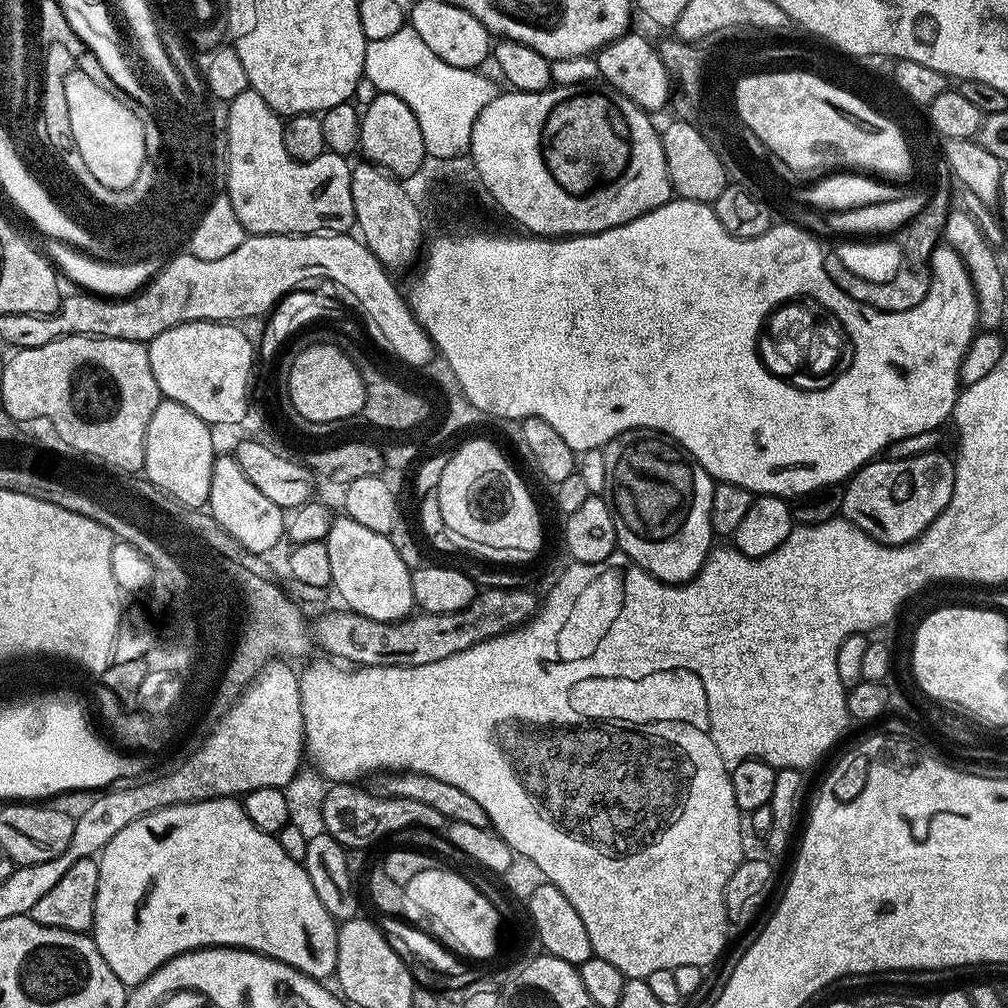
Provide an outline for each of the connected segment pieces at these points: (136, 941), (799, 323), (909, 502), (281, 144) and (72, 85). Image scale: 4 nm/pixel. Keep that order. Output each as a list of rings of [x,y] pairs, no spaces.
[[[215,796],[213,800],[195,800],[189,804],[175,804],[174,806],[166,806],[162,810],[154,810],[150,814],[146,814],[142,818],[130,822],[130,826],[126,826],[126,830],[120,830],[118,834],[110,840],[108,845],[104,847],[104,851],[100,853],[98,863],[100,866],[100,877],[98,878],[98,894],[96,895],[96,914],[95,922],[92,923],[90,929],[90,935],[92,939],[95,940],[98,950],[102,954],[102,958],[106,958],[106,966],[110,966],[110,970],[114,970],[116,977],[118,977],[125,986],[140,984],[146,978],[150,978],[150,976],[166,962],[173,960],[175,956],[180,956],[184,952],[193,952],[199,948],[245,948],[251,952],[260,952],[263,956],[272,956],[275,960],[286,962],[290,966],[294,966],[302,974],[313,976],[315,980],[321,982],[327,981],[336,971],[336,963],[338,962],[338,938],[336,937],[338,931],[337,921],[332,919],[332,915],[326,910],[326,906],[322,906],[322,902],[318,898],[317,892],[314,890],[314,882],[310,882],[310,878],[306,874],[303,863],[294,858],[290,858],[290,854],[286,854],[286,850],[282,850],[282,846],[276,836],[271,836],[262,830],[258,830],[258,826],[254,826],[254,822],[250,822],[244,805],[239,799],[230,796]]]
[[[797,293],[791,298],[783,299],[767,316],[760,319],[753,332],[753,355],[757,363],[767,375],[773,376],[784,387],[800,390],[797,377],[810,374],[813,337],[817,329],[830,320],[840,321],[838,314],[834,314],[815,294]]]
[[[943,451],[923,452],[910,458],[890,460],[877,458],[870,464],[864,464],[847,481],[844,488],[844,501],[840,507],[843,519],[849,520],[858,530],[865,532],[869,538],[879,544],[908,544],[917,540],[946,510],[954,494],[954,474],[956,466],[951,455],[943,456]]]
[[[252,88],[228,104],[226,195],[245,233],[253,236],[314,236],[347,233],[356,223],[350,194],[353,165],[325,150],[313,160],[296,160],[286,150],[284,120]]]
[[[76,66],[66,74],[64,94],[70,114],[70,130],[74,134],[78,154],[82,154],[90,174],[94,174],[98,180],[104,180],[104,184],[121,188],[123,184],[128,184],[128,180],[138,178],[142,170],[144,120],[136,117],[135,110],[127,108],[128,104],[111,87],[105,87],[90,73]]]

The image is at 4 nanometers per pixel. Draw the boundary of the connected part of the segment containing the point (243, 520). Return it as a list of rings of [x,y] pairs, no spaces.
[[[217,455],[216,461],[212,464],[212,485],[206,505],[207,511],[217,522],[222,525],[246,550],[257,554],[265,554],[281,539],[286,536],[286,512],[279,508],[246,474],[242,474],[242,466],[238,466],[235,455]]]

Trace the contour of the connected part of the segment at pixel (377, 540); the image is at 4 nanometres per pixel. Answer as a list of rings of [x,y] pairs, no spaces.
[[[340,514],[333,519],[326,543],[330,554],[331,587],[336,588],[351,611],[391,624],[413,615],[416,599],[411,571],[406,562],[398,558],[398,550],[394,550],[385,533],[366,530],[366,526],[358,526],[347,514]]]

